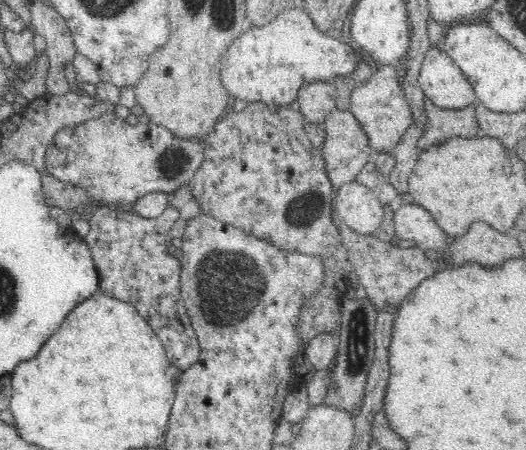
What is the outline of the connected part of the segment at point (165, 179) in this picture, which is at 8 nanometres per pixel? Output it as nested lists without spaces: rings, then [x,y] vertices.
[[[97,117],[96,121],[85,121],[82,125],[75,125],[56,133],[56,138],[48,148],[46,169],[60,181],[76,189],[89,202],[106,201],[108,206],[119,203],[135,203],[136,199],[152,192],[166,194],[180,189],[192,181],[202,163],[202,155],[194,151],[190,143],[173,135],[159,123],[138,125],[108,125],[104,117]]]

